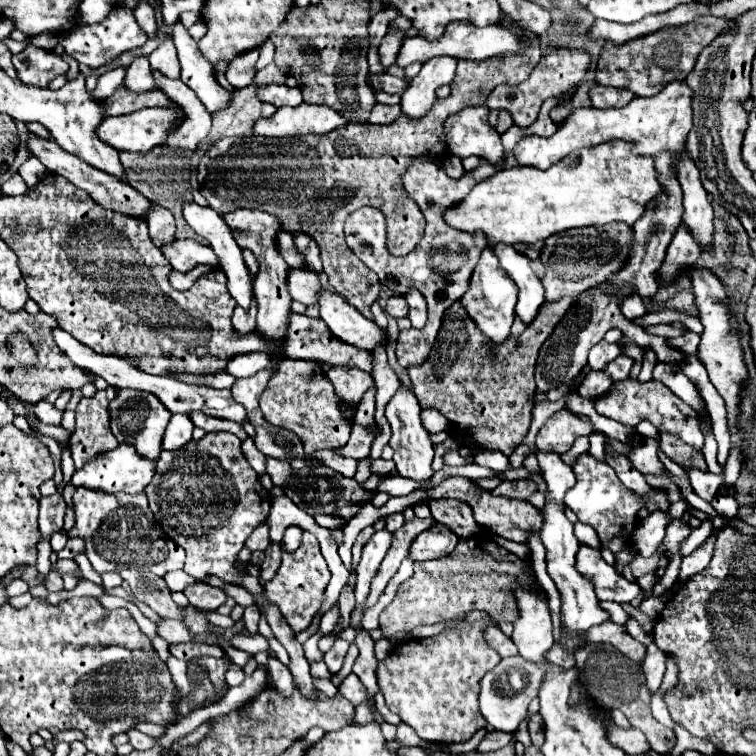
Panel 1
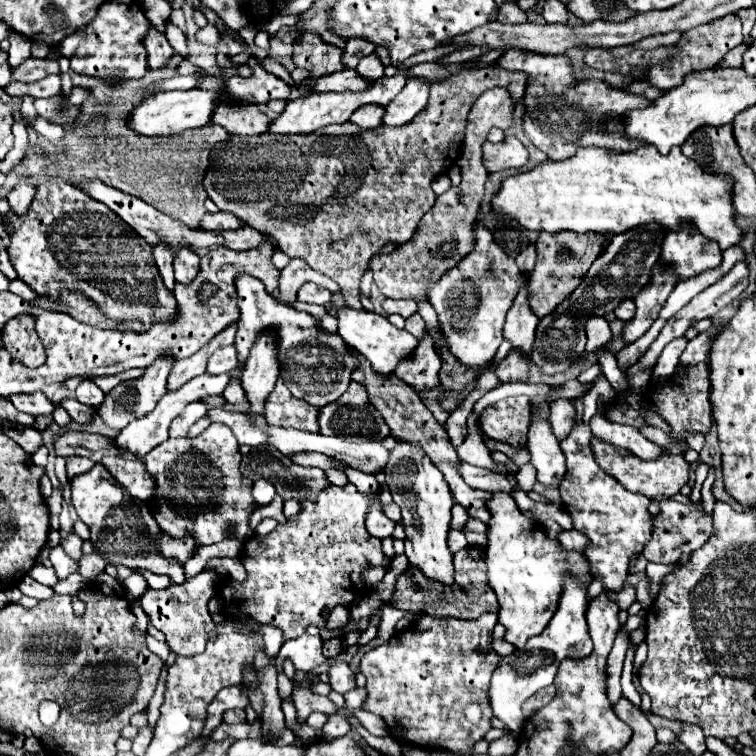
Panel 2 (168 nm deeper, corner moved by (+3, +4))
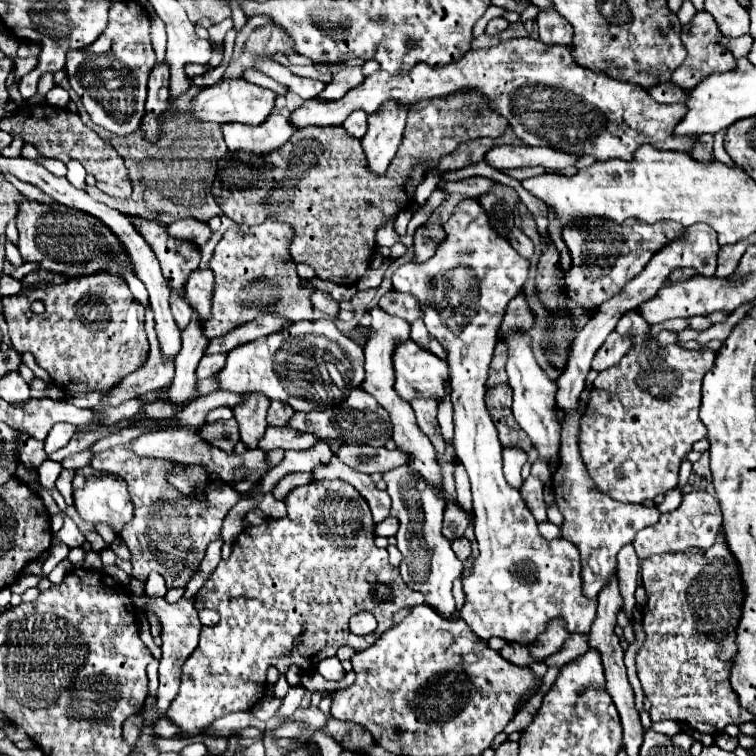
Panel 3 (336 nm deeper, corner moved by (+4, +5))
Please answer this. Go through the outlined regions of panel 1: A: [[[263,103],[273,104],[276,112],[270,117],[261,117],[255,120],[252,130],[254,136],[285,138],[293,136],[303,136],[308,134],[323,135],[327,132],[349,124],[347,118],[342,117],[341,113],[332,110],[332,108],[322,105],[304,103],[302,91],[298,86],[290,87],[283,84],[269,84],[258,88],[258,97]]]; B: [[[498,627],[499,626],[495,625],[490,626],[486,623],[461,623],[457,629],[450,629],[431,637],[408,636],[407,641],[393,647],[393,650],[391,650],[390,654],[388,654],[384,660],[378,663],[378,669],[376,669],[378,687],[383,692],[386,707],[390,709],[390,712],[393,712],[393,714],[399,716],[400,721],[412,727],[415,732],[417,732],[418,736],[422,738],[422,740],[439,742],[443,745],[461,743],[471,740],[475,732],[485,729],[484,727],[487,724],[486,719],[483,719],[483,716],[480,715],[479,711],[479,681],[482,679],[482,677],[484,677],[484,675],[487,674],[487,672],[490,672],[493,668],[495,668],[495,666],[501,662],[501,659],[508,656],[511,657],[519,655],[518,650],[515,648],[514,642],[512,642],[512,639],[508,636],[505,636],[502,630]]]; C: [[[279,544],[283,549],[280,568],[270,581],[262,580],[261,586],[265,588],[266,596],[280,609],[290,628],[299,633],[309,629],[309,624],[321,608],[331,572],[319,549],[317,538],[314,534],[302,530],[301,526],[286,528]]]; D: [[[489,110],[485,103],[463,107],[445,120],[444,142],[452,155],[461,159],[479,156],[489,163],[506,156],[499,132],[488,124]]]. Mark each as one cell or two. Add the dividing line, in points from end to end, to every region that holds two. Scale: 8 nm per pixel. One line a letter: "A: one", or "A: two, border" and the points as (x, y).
A: two, border (303, 103), (294, 106), (282, 106), (276, 109)
B: two, border (487, 626), (482, 630), (482, 639), (501, 658)
C: two, border (304, 530), (299, 546), (292, 552), (283, 551)
D: one

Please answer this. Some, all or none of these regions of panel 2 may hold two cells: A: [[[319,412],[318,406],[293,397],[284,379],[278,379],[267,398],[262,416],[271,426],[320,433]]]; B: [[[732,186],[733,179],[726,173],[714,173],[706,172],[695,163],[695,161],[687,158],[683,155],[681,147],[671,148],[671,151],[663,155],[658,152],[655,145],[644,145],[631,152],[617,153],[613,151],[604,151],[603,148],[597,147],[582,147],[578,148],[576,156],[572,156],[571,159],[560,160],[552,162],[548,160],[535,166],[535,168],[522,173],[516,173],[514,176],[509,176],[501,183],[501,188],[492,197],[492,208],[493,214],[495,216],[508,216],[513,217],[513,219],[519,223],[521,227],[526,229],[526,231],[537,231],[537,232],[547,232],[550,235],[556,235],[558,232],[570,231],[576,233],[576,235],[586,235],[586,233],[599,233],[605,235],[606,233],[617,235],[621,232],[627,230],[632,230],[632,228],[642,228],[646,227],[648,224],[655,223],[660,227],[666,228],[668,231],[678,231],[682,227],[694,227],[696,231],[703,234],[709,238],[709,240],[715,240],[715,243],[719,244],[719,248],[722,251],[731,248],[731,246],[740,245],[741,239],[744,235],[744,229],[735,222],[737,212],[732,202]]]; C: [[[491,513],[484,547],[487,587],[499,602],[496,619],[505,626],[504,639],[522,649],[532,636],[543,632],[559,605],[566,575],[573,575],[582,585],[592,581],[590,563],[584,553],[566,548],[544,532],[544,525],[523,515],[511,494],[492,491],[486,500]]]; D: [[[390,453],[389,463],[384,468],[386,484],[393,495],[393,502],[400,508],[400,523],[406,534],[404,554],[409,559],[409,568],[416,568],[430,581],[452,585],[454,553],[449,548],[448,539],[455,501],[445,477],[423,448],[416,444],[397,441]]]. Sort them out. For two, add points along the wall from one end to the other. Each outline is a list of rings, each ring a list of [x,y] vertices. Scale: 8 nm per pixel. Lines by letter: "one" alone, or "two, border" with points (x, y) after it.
A: one
B: one
C: one
D: one

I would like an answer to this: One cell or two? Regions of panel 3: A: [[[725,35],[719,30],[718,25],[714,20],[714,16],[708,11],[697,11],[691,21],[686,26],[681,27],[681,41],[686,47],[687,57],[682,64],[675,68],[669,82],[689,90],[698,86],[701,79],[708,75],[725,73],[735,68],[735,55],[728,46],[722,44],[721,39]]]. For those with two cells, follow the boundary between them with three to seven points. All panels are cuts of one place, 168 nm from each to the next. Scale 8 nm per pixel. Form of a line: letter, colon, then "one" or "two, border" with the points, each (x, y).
A: one

